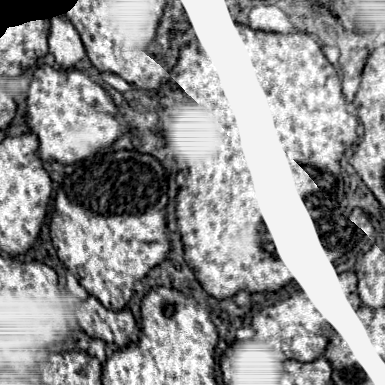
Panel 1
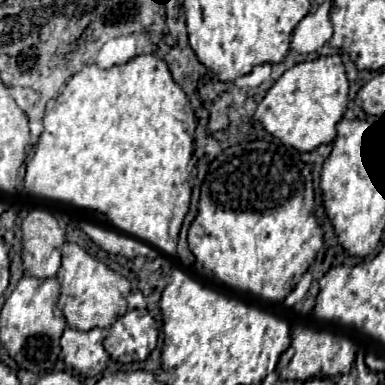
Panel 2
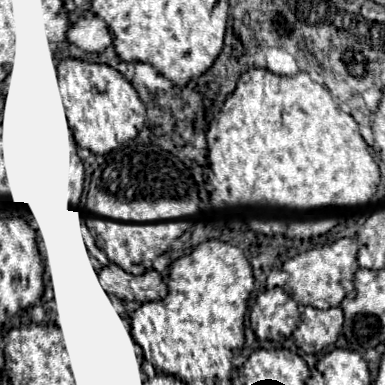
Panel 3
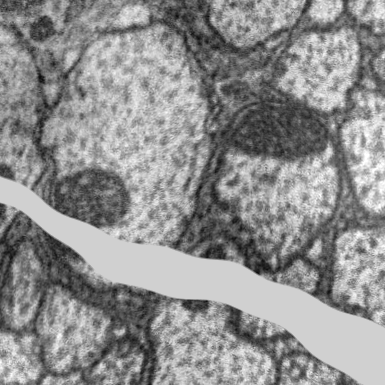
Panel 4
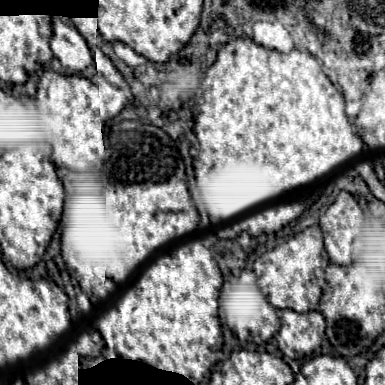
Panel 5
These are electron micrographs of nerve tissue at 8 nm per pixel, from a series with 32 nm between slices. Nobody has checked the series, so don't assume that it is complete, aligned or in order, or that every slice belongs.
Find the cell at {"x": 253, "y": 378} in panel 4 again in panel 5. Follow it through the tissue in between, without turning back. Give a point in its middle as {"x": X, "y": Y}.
{"x": 170, "y": 321}

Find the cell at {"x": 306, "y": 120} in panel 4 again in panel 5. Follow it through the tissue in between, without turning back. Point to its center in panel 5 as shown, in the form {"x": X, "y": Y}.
{"x": 128, "y": 197}

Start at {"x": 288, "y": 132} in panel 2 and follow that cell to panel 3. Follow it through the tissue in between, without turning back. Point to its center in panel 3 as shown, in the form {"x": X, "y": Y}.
{"x": 101, "y": 110}

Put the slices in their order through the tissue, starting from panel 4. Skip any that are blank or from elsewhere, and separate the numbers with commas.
4, 1, 5, 2, 3

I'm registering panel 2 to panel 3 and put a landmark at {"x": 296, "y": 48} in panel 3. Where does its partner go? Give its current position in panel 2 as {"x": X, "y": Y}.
{"x": 96, "y": 39}

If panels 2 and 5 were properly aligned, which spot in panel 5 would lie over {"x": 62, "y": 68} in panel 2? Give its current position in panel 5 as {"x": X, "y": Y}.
{"x": 325, "y": 51}

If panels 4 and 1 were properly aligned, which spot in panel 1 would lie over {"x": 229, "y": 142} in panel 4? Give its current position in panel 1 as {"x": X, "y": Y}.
{"x": 161, "y": 199}

